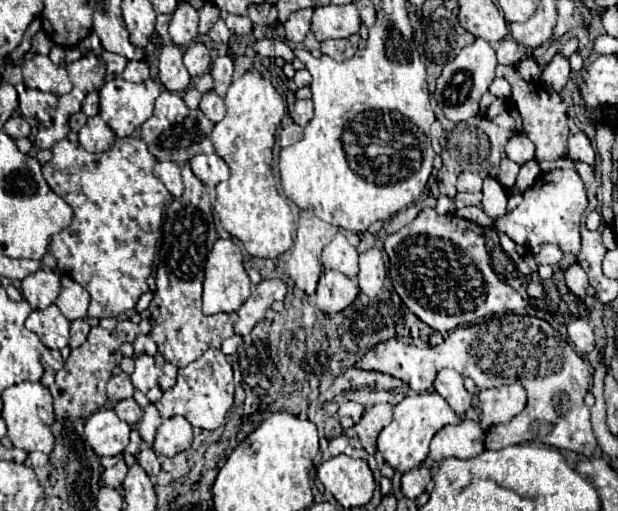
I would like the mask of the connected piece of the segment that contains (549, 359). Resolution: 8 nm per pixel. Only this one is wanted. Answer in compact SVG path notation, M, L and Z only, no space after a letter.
M504 314L494 316L488 322L474 324L470 328L456 328L440 346L431 346L422 340L414 340L411 337L392 338L388 342L380 342L374 346L374 350L368 350L362 360L356 362L358 368L364 370L380 370L384 374L396 376L410 384L412 390L424 392L434 386L434 378L442 368L452 368L462 376L470 376L480 390L494 388L500 384L512 384L520 382L528 392L528 404L518 414L518 430L488 430L486 434L486 448L488 450L500 450L512 444L522 442L542 442L556 448L574 450L582 456L592 456L596 450L596 438L590 424L590 408L584 406L584 396L590 390L592 384L592 368L586 360L582 360L572 346L556 332L546 320L534 318L534 316L520 316L520 314Z

